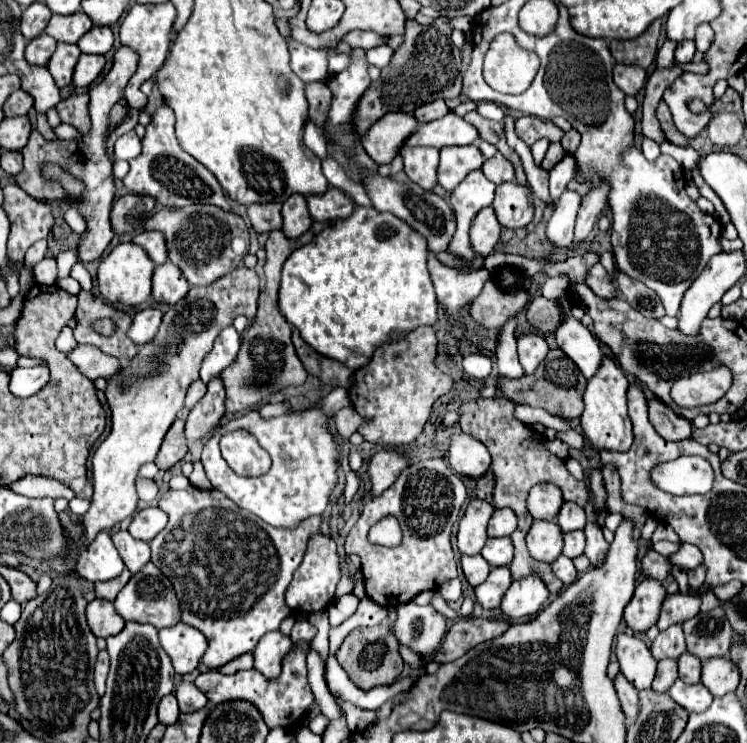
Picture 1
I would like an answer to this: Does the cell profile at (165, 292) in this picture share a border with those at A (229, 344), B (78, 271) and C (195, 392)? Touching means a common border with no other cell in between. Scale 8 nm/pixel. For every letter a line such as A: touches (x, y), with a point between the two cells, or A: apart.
A: apart
B: apart
C: apart

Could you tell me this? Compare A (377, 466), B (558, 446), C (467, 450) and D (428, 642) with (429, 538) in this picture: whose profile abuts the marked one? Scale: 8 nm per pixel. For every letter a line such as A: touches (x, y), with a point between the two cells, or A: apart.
A: touches (391, 485)
B: apart
C: touches (453, 469)
D: touches (402, 603)

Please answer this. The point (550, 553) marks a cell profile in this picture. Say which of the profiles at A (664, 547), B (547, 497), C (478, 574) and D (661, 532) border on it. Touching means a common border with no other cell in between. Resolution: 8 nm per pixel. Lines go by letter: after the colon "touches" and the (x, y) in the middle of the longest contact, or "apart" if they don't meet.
A: apart
B: touches (544, 520)
C: apart
D: apart

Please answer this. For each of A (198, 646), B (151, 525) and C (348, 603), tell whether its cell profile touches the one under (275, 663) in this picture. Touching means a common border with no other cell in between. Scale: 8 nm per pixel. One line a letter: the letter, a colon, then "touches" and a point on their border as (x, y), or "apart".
A: apart
B: apart
C: apart

